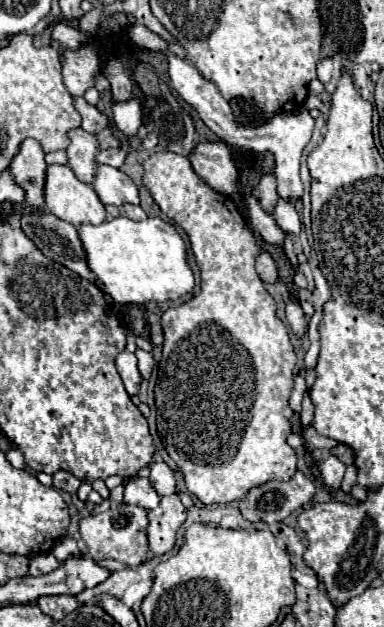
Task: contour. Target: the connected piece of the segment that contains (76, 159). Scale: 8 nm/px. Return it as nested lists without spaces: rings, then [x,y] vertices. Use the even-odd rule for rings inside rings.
[[[74,128],[68,132],[70,146],[68,146],[68,164],[74,170],[76,178],[90,184],[96,174],[96,152],[98,140],[94,134]]]

